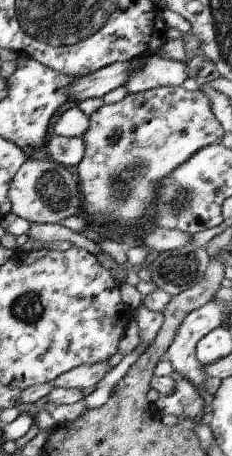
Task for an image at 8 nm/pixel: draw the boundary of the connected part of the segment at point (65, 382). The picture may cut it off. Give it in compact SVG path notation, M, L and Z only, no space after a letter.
M107 361L93 365L80 365L58 375L51 382L57 388L87 389L87 387L93 387L98 381L101 381L110 369Z

